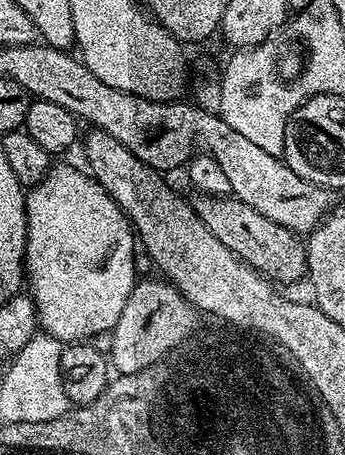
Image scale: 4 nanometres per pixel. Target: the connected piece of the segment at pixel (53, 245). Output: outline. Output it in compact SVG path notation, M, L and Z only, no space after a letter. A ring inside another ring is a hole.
M50 165L47 173L31 187L25 195L25 215L27 216L27 240L25 241L25 282L27 293L33 299L37 309L37 320L40 329L51 335L62 344L77 344L88 340L97 332L113 329L119 316L122 315L123 306L131 296L135 283L129 279L129 274L135 269L133 263L133 242L135 246L135 231L126 216L119 208L116 200L100 186L84 169L76 170L73 166Z

